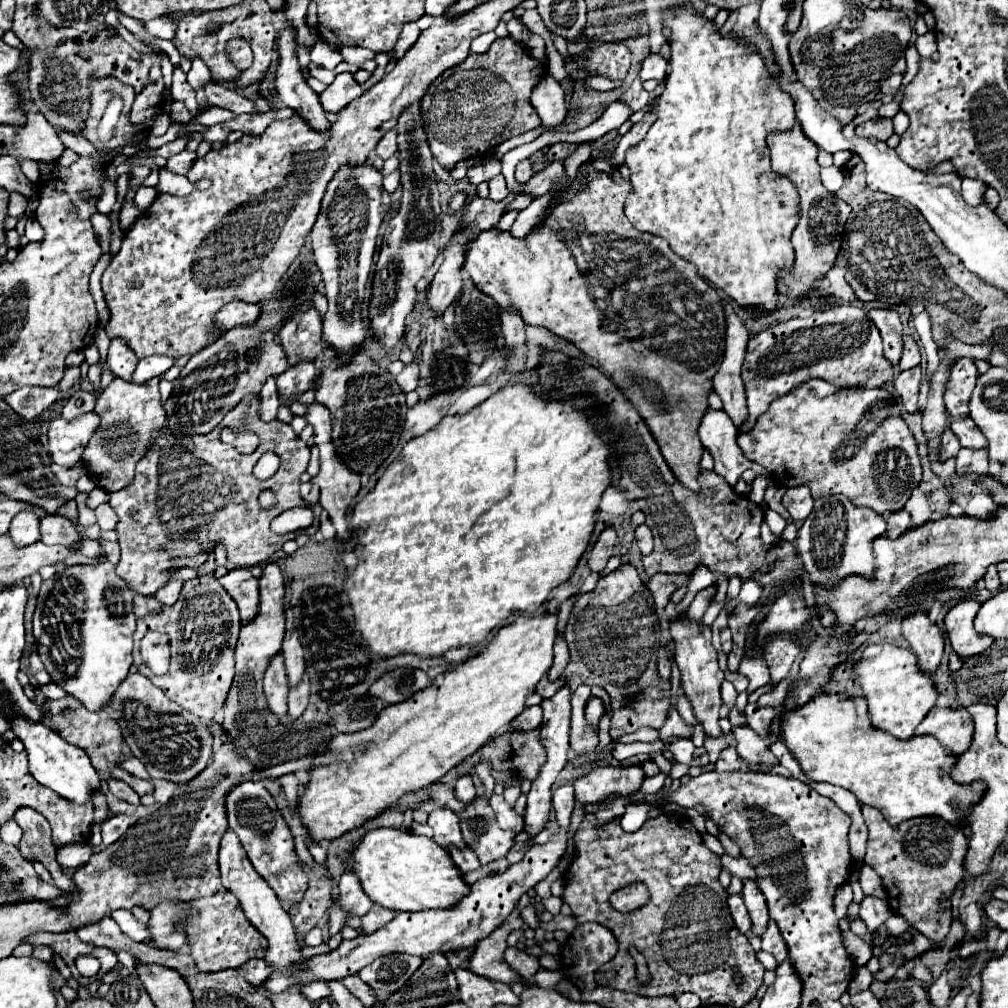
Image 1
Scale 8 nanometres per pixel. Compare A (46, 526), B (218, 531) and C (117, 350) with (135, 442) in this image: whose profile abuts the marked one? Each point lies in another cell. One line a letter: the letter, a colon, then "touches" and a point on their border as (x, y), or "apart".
A: apart
B: touches (138, 460)
C: touches (122, 378)

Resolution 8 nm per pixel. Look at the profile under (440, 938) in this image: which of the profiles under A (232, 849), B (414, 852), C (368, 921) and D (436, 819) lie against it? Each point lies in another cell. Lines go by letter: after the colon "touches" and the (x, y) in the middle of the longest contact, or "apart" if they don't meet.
A: touches (289, 965)
B: touches (435, 908)
C: touches (381, 927)
D: apart

